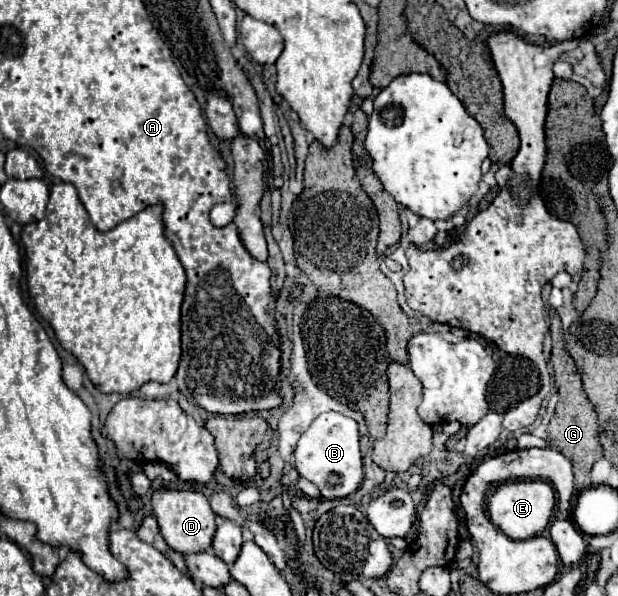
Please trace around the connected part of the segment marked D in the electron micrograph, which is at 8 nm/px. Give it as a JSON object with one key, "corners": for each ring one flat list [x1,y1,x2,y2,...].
{"corners":[[155,488,151,504,161,528,161,536,173,550,189,554,189,552,203,552,211,546,211,538,215,532,215,514,209,506,209,500,201,492]]}

